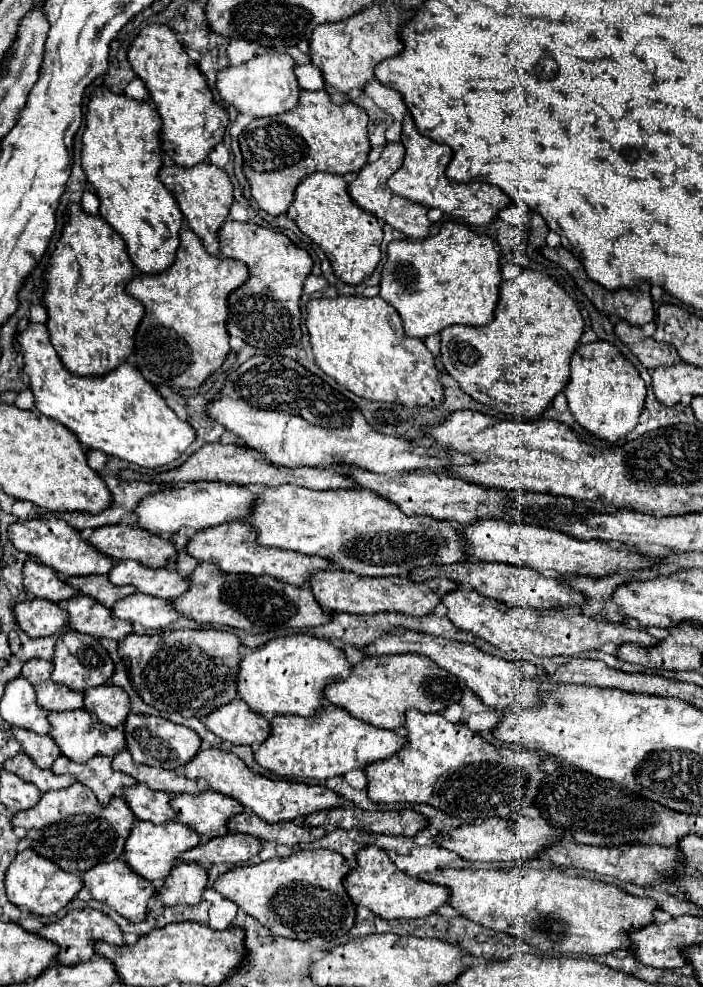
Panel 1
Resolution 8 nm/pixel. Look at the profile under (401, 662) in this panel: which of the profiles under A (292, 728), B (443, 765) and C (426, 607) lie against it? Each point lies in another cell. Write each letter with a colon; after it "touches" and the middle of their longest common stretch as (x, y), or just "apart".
A: touches (358, 717)
B: touches (419, 711)
C: apart

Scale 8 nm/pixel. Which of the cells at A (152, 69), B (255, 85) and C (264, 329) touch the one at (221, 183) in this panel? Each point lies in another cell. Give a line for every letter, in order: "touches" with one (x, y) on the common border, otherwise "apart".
A: touches (191, 166)
B: apart
C: touches (218, 237)

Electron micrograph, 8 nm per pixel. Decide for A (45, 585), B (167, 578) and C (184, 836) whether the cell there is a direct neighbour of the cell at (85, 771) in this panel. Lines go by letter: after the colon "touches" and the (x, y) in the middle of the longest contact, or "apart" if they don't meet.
A: apart
B: apart
C: apart

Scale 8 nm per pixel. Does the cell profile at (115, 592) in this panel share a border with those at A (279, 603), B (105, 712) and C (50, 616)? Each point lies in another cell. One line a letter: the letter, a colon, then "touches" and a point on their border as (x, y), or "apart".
A: apart
B: apart
C: apart

